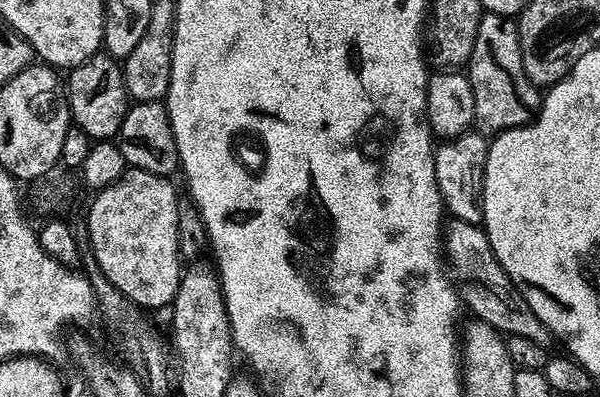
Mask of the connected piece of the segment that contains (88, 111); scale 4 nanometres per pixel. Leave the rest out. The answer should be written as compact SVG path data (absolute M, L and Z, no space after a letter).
M96 55L90 57L85 63L81 63L77 68L70 70L65 77L65 92L67 103L71 107L71 120L78 128L84 129L93 139L111 139L118 134L129 108L129 98L123 82L123 67L116 58Z

